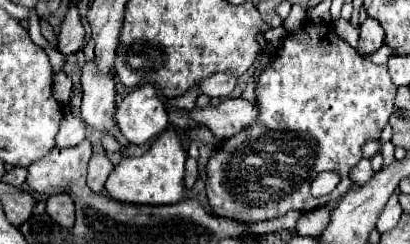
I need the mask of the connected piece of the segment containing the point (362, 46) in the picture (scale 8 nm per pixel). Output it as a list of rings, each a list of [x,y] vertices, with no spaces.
[[[367,19],[361,27],[359,27],[359,55],[361,57],[367,57],[371,55],[373,51],[377,51],[381,45],[383,45],[383,39],[385,39],[385,33],[381,29],[381,25],[375,21],[375,19]]]

